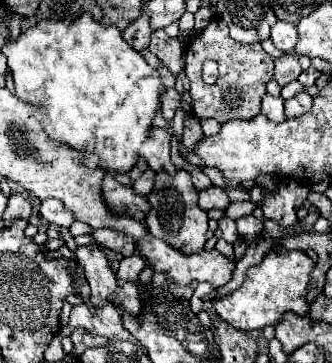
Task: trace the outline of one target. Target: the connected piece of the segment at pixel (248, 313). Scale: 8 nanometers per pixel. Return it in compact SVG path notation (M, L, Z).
M271 250L261 264L247 270L245 284L219 300L213 300L215 312L229 326L237 330L261 330L267 324L277 324L285 312L295 312L299 316L307 316L309 304L305 300L305 288L309 282L309 274L313 270L313 260L305 256L301 250Z

